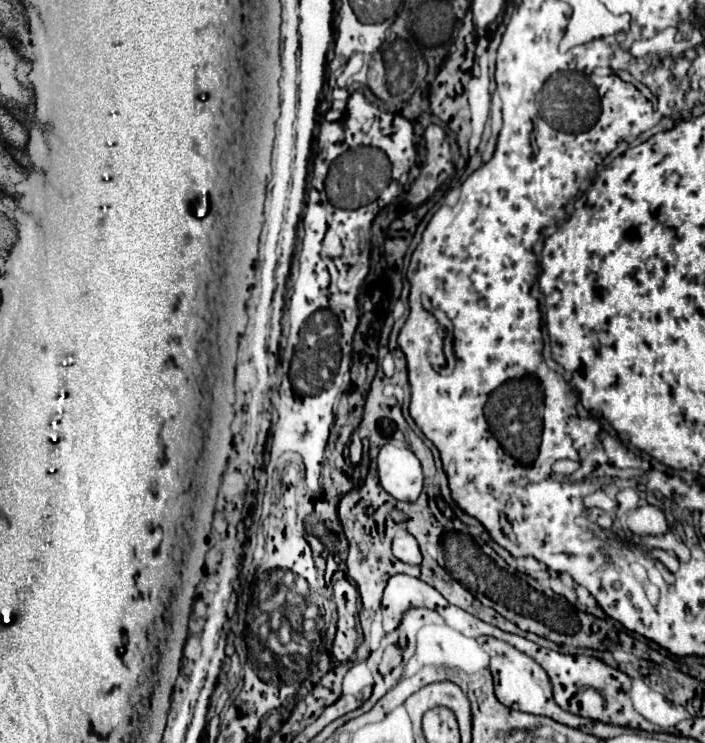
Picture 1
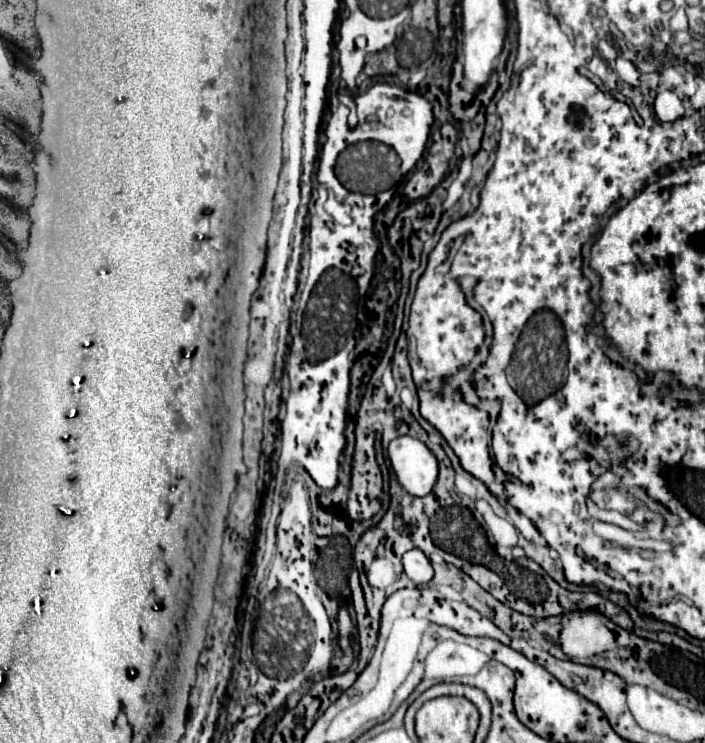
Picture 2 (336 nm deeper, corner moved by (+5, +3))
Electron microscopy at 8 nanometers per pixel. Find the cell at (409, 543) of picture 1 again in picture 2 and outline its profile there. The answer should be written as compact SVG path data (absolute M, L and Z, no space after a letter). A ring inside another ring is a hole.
M412 549L412 551L408 551L404 555L404 571L418 585L424 585L424 583L432 581L432 577L434 577L432 565L430 565L428 557L420 549Z

